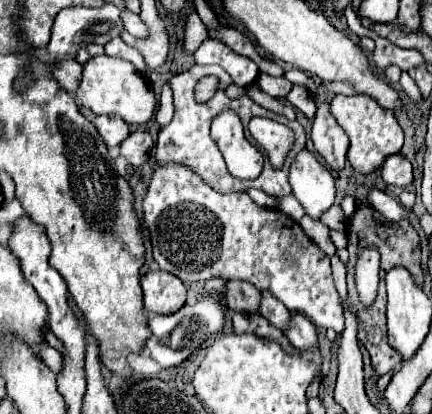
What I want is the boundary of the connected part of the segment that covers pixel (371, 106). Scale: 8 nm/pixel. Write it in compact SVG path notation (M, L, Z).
M336 94L332 98L332 116L336 122L344 128L344 132L350 138L350 148L348 148L348 162L356 172L370 174L374 172L386 156L400 152L404 144L404 132L394 116L392 110L382 108L374 98L368 98L366 94L354 94L354 96L342 96Z

